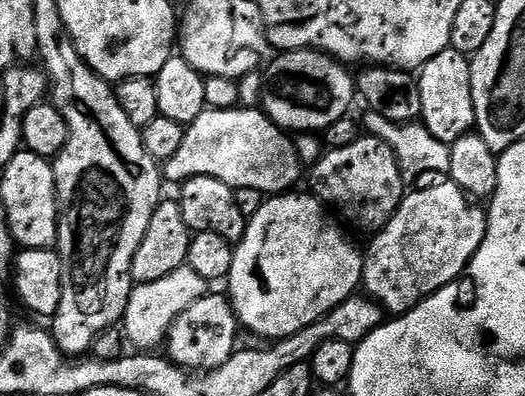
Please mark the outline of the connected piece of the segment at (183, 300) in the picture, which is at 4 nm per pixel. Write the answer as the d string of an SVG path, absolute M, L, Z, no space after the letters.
M188 266L179 270L171 270L167 278L155 278L155 282L138 284L129 295L127 310L123 317L123 335L128 347L133 350L157 350L166 343L169 327L187 310L187 306L195 306L199 298L207 294L207 281L199 278L195 270Z

